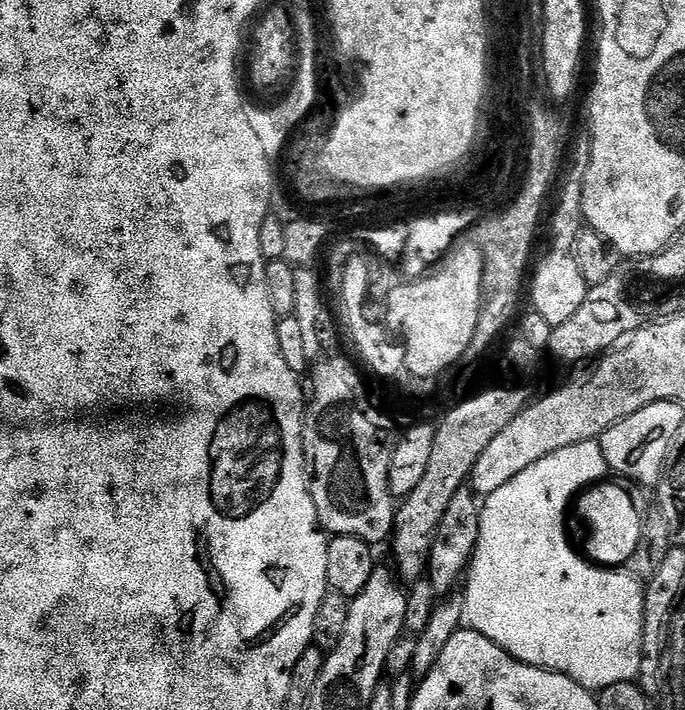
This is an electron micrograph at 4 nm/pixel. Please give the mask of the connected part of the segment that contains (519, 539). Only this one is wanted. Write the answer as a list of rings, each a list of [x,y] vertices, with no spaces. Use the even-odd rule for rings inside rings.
[[[599,439],[578,442],[574,446],[566,446],[562,450],[554,450],[546,458],[534,462],[522,474],[510,478],[502,490],[494,490],[482,504],[480,509],[480,533],[478,546],[472,556],[472,562],[466,573],[466,583],[463,585],[462,599],[464,601],[464,615],[471,631],[490,638],[502,650],[506,650],[516,660],[529,664],[535,668],[545,668],[547,672],[557,672],[570,677],[578,686],[588,689],[593,694],[598,694],[606,686],[614,686],[614,682],[635,681],[640,675],[640,663],[644,657],[644,589],[645,585],[637,577],[624,570],[613,570],[611,567],[600,567],[589,562],[581,553],[572,549],[568,541],[568,532],[564,529],[564,515],[568,512],[568,503],[573,503],[577,494],[597,482],[603,481],[609,475],[610,469],[606,458],[602,454]]]

